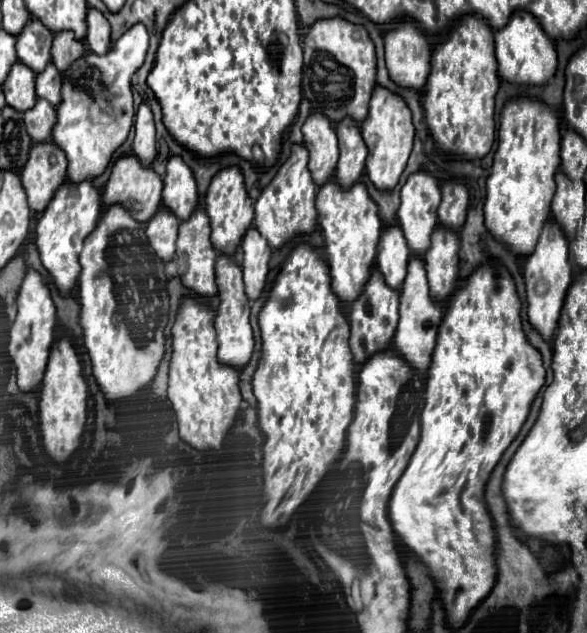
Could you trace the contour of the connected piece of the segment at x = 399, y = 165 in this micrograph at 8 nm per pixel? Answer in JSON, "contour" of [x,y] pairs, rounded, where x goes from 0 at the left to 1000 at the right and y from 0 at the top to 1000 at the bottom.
{"contour":[[[642,131],[632,147],[629,179],[622,191],[615,191],[615,213],[629,235],[629,245],[625,245],[629,283],[635,286],[642,299],[670,299],[693,261],[693,251],[704,232],[704,216],[707,216],[707,201],[700,194],[700,175],[690,156]]]}

